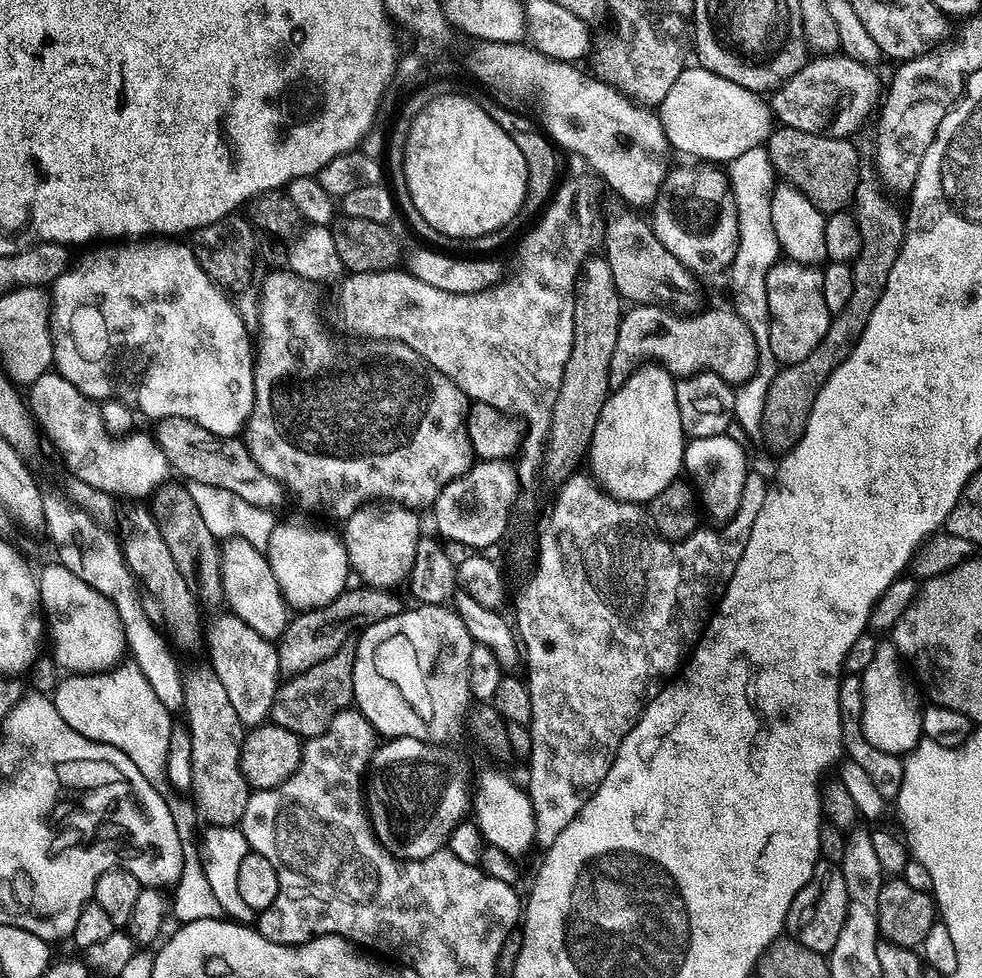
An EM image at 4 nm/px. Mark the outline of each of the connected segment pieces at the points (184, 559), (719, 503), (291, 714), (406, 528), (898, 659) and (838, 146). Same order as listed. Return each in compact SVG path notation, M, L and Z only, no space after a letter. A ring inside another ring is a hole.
M166 482L159 486L152 494L148 505L149 511L156 522L159 533L165 539L178 570L186 578L186 582L193 587L195 595L204 601L217 604L223 599L221 590L220 550L218 540L206 526L202 516L198 513L197 504L190 496L187 487L181 483Z
M732 434L689 439L684 445L683 471L692 487L696 489L703 511L705 508L716 520L731 521L735 517L744 497L750 465L743 446Z
M355 643L343 644L338 651L330 654L318 666L310 666L297 676L289 676L276 689L276 697L270 713L271 723L282 726L301 738L320 736L330 722L353 703Z
M392 506L389 512L368 512L372 510L361 510L355 512L349 520L343 521L342 539L348 552L349 566L353 573L361 576L363 583L370 588L383 588L385 590L396 590L400 583L402 585L409 579L412 567L415 565L416 547L422 537L420 531L420 520L415 511L403 506Z
M890 640L879 641L873 661L860 674L863 682L863 734L875 749L883 753L904 756L922 739L921 714L924 709L922 694L915 683L906 682L902 666L904 660Z
M780 126L768 137L766 147L777 177L814 202L817 210L831 214L847 209L857 199L856 183L860 180L860 172L856 167L860 164L860 152L852 143L848 138L806 134Z

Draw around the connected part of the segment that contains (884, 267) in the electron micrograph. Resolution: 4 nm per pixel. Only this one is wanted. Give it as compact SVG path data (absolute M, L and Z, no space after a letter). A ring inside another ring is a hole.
M859 204L855 205L854 215L860 223L862 246L860 253L851 261L850 302L846 302L846 306L842 306L842 310L833 315L822 342L818 342L818 346L814 346L814 350L810 350L802 362L781 367L780 372L773 375L768 387L760 432L772 452L788 453L800 441L818 390L828 381L840 361L852 353L858 338L862 338L862 330L866 330L866 322L870 322L870 314L874 314L874 306L878 306L882 290L886 290L886 278L890 278L890 270L898 258L900 247L904 245L905 217L901 211L899 214L890 204Z

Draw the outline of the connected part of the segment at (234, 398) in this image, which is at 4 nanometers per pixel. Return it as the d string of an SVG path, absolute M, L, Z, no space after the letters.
M140 238L135 242L108 242L103 246L92 246L77 264L75 261L67 271L53 280L50 285L48 318L48 326L52 330L52 363L55 371L59 372L62 378L66 378L66 382L74 382L74 386L78 386L78 390L82 390L82 394L86 394L91 400L118 400L140 416L152 416L153 421L171 416L190 418L190 422L210 430L210 434L215 436L239 437L254 402L254 340L251 335L248 337L248 328L244 325L239 310L227 300L229 297L216 287L213 280L202 270L202 266L198 266L191 247L187 243L176 243L180 242L173 242L168 238Z

